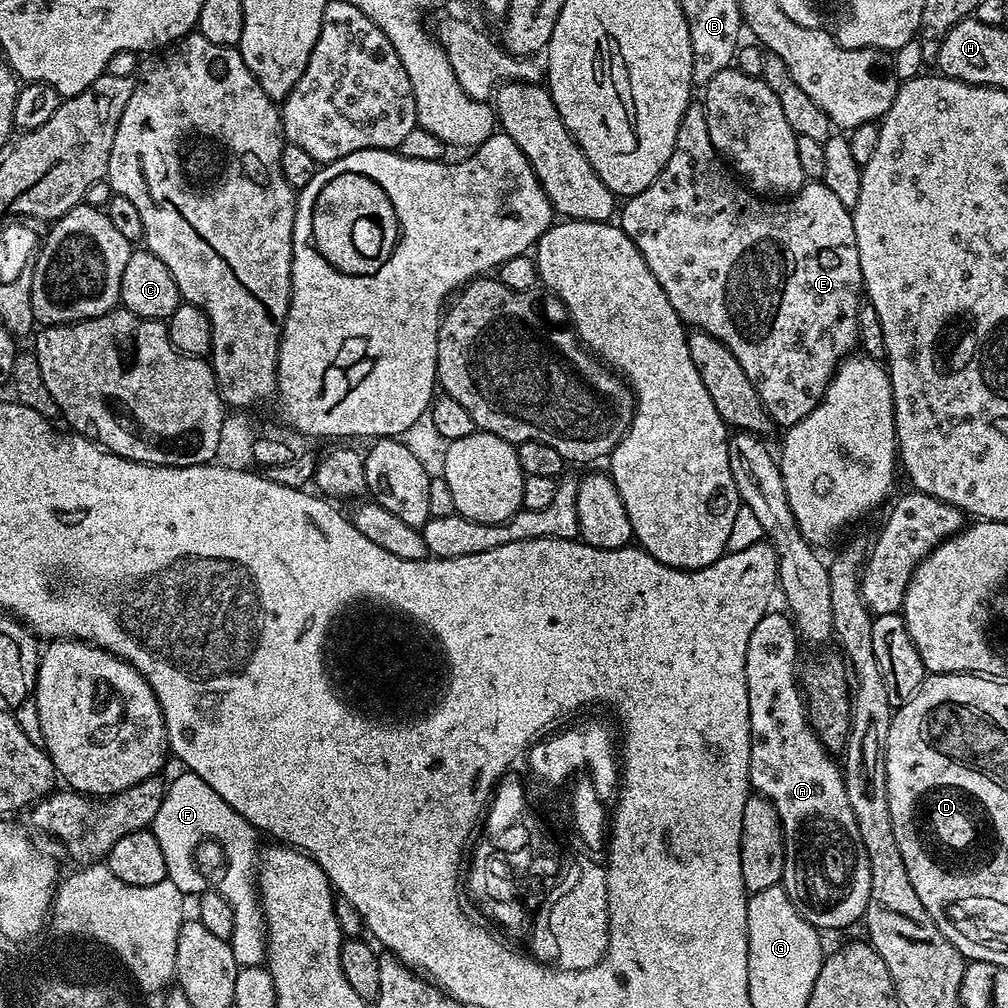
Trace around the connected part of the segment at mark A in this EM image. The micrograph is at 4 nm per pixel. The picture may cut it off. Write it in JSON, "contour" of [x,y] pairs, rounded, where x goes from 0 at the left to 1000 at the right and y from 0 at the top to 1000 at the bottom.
{"contour":[[[759,607],[752,621],[748,621],[748,629],[744,629],[744,637],[740,641],[742,715],[746,725],[742,776],[747,787],[766,797],[774,813],[774,822],[778,828],[776,879],[788,897],[788,903],[792,903],[792,907],[796,907],[796,911],[812,923],[841,921],[844,917],[852,918],[861,901],[863,855],[859,851],[859,839],[855,839],[855,827],[851,827],[851,815],[847,815],[847,804],[843,804],[843,792],[839,792],[834,759],[825,755],[828,753],[802,719],[792,667],[790,671],[792,628],[785,614],[775,607]]]}

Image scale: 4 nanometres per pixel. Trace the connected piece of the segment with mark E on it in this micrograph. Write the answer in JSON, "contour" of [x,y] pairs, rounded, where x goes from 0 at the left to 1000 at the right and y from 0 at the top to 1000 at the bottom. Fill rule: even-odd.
{"contour":[[[694,101],[684,103],[681,113],[677,113],[677,121],[673,129],[673,137],[669,137],[669,153],[665,153],[665,161],[649,177],[649,181],[641,188],[637,188],[632,194],[622,195],[618,199],[613,210],[613,225],[633,244],[641,264],[645,264],[645,272],[653,276],[653,284],[665,296],[665,304],[674,312],[680,322],[690,327],[697,327],[709,337],[714,337],[728,351],[732,363],[744,375],[744,379],[754,391],[754,397],[762,408],[765,420],[785,423],[791,421],[799,413],[798,399],[802,387],[810,381],[808,377],[808,355],[810,351],[819,351],[821,361],[832,361],[833,356],[827,355],[829,349],[840,353],[850,344],[853,336],[852,308],[855,303],[855,291],[857,290],[857,277],[855,276],[855,264],[851,260],[851,244],[847,236],[847,220],[845,211],[839,204],[835,204],[832,196],[825,191],[815,181],[802,181],[794,190],[767,200],[757,193],[743,188],[727,172],[721,162],[712,154],[711,149],[704,139],[704,129],[700,125],[700,113],[698,104]]]}

